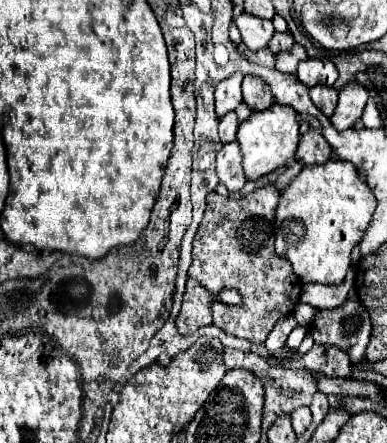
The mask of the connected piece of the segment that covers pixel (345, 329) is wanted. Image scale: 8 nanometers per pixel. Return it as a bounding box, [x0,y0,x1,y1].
[309,300,371,362]

